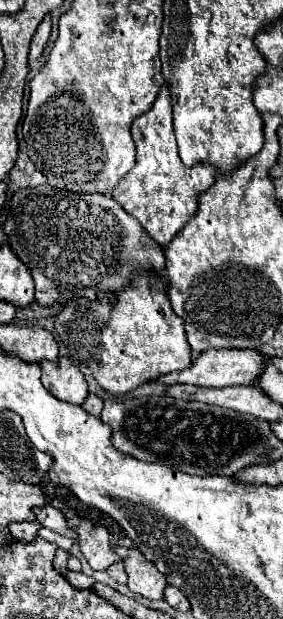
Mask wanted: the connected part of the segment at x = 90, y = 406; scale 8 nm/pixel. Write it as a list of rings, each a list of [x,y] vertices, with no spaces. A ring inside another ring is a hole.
[[[88,394],[88,398],[84,400],[82,408],[84,408],[88,414],[92,414],[92,416],[98,418],[100,412],[102,412],[102,398],[98,398],[96,394]]]

